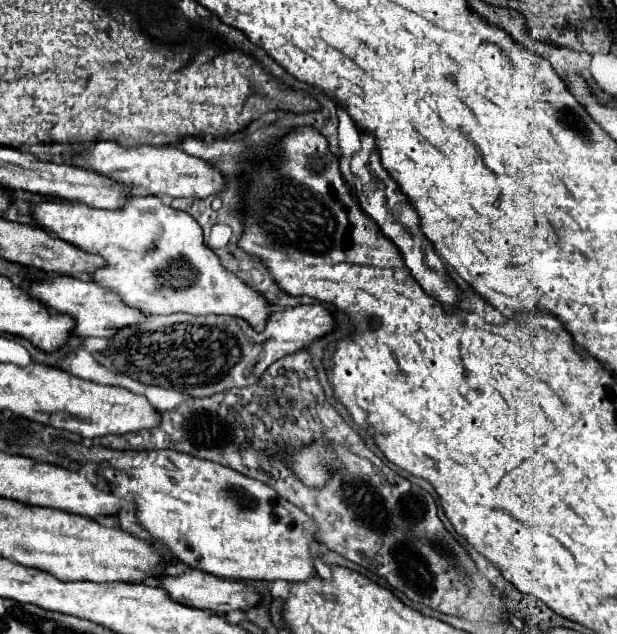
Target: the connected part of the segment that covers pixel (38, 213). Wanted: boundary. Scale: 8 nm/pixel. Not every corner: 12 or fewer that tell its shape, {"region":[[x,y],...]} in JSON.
{"region":[[159,197],[31,205],[101,255],[97,285],[145,315],[233,315],[267,301]]}

